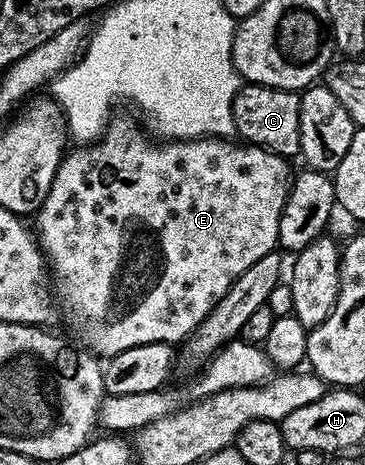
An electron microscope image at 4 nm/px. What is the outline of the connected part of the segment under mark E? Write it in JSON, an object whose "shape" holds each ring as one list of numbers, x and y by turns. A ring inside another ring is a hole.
{"shape":[[114,117,106,125,105,132,98,141,82,145,77,148,81,150,73,150,70,154,68,151,62,157,59,168,55,172,55,180,49,188,49,194,46,195,45,202,35,215,38,226,36,229,39,231,39,245,51,263,52,273,54,270,58,274,57,286,61,289,65,310,69,313,70,320,77,325,78,336,86,342,82,343,97,356,102,356,101,354,112,356,127,348,135,348,139,344,148,342,177,344,188,339,189,335,197,329,198,324,209,315,213,305,228,292,233,281,243,272,247,272,247,268,251,268,255,260,263,260,263,256,274,253,278,249,279,216,285,207,285,197,289,194,291,182,291,173,289,174,288,168,285,167,286,159,280,154,273,153,272,150,266,150,264,146,248,144,235,146,229,142,231,140,218,140,213,136,196,140,165,140,158,144,146,137,140,129,137,131,127,119,116,118],[129,226,149,226,151,233,161,237,157,242,158,247,153,246,149,250,149,287,145,290,145,310,137,306,137,274,135,271,119,271,117,282,113,282,111,275,105,274,105,265,108,264,109,258,131,258,135,264,140,262,141,258,137,255,136,248,133,247,133,230]]}

